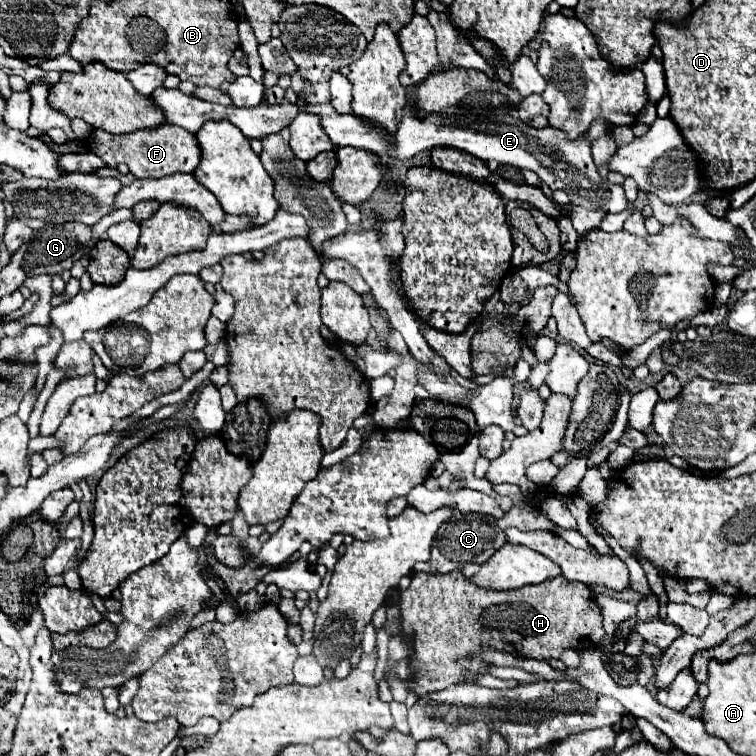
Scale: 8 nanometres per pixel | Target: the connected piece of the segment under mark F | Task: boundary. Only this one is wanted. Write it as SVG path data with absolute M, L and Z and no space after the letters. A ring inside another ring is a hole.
M160 124L156 128L136 130L130 134L110 134L102 128L96 128L86 140L86 146L90 152L102 158L108 168L116 168L118 164L124 162L138 180L164 178L176 172L194 172L194 166L198 166L198 158L200 158L198 142L194 142L194 134L170 124Z

